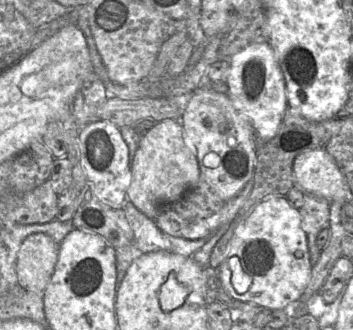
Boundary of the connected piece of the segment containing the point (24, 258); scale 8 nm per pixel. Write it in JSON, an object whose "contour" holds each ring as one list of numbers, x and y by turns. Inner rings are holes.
{"contour":[[44,233,29,235,22,242,16,260,18,286,42,294,54,272,58,245]]}

